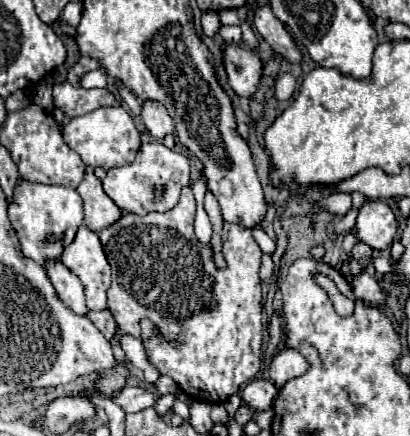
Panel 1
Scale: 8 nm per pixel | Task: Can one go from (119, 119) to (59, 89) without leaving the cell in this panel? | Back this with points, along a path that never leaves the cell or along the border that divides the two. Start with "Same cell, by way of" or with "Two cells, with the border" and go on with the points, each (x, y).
Two cells, with the border (71, 119), (78, 116), (85, 116), (90, 112), (94, 112), (94, 110), (99, 110), (100, 108), (121, 106)

